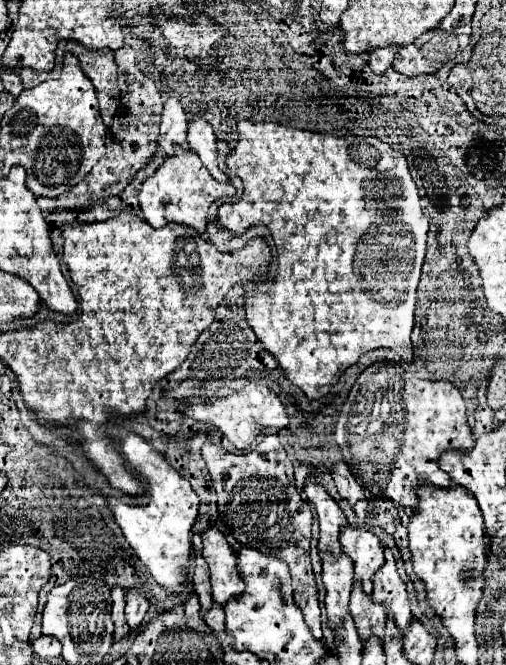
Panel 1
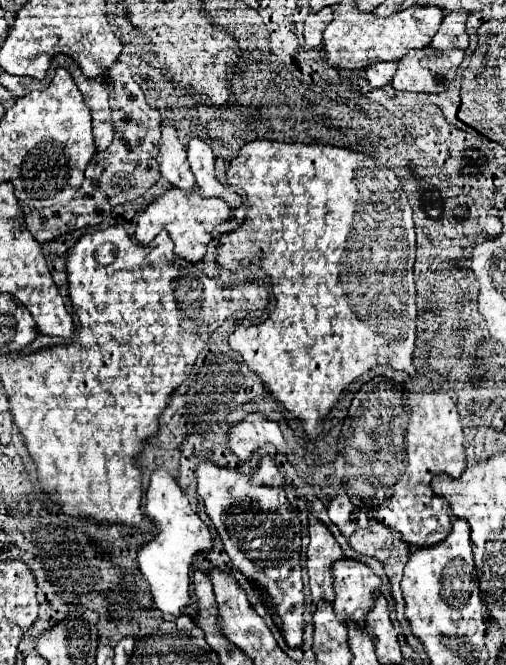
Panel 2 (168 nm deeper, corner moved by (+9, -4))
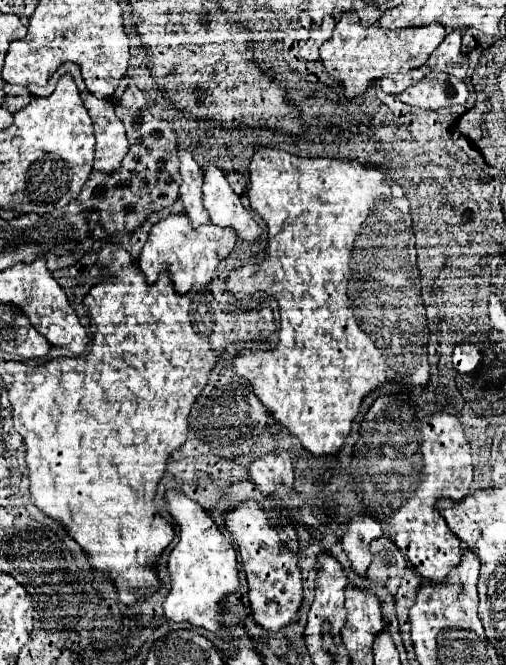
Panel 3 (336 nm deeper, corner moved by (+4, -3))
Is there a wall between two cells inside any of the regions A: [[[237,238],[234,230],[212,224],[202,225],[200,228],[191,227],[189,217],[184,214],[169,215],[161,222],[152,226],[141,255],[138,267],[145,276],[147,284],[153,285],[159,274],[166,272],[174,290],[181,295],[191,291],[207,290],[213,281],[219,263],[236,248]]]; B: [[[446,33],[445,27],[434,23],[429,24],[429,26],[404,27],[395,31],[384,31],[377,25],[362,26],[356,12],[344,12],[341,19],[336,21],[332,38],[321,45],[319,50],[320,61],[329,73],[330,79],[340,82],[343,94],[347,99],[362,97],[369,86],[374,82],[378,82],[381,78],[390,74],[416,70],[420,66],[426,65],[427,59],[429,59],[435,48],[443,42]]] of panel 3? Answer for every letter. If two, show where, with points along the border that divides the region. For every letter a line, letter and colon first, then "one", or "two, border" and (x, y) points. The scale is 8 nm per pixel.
A: one
B: one

